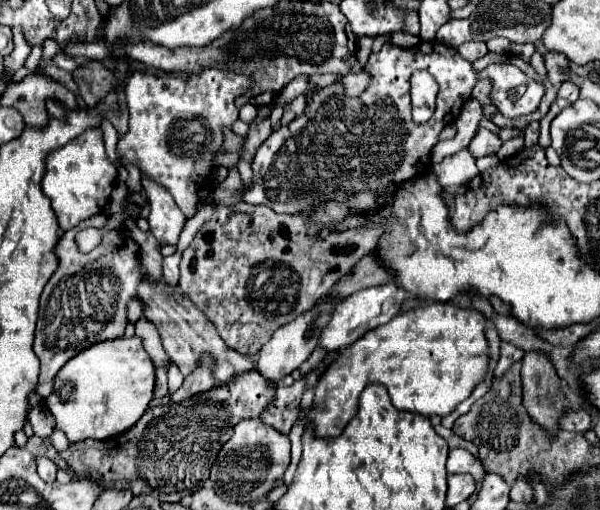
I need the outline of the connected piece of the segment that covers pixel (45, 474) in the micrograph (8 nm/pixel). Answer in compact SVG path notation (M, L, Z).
M36 457L36 463L38 463L38 475L44 481L48 481L48 483L56 481L56 465L54 465L54 461L50 461L48 457Z

